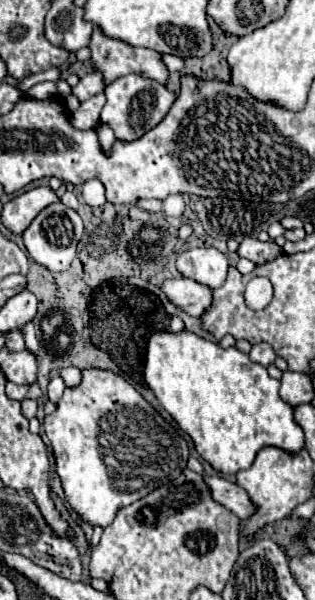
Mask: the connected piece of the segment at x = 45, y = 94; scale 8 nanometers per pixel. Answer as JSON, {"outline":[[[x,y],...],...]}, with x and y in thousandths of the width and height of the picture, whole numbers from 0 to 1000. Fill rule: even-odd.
{"outline":[[[149,135],[149,138],[124,138],[124,142],[105,142],[92,152],[86,152],[86,162],[92,165],[156,165],[156,162],[175,162],[181,158],[181,142],[168,135]]]}

